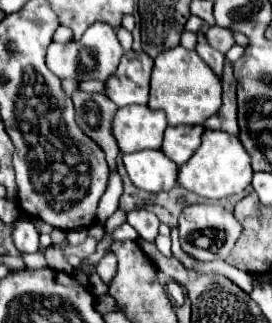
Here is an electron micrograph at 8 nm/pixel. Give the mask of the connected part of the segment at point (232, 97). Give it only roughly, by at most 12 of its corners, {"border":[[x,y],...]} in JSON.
{"border":[[232,64],[222,74],[222,108],[206,120],[206,128],[220,128],[238,136],[236,80]]}

